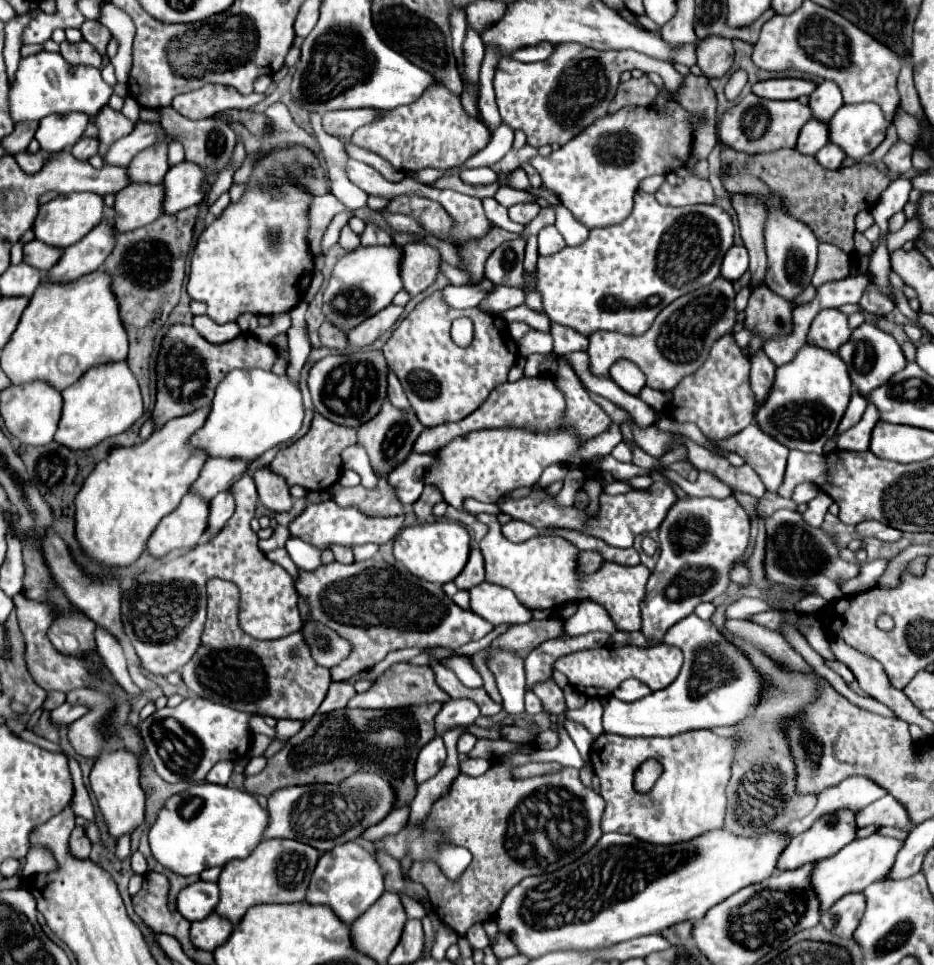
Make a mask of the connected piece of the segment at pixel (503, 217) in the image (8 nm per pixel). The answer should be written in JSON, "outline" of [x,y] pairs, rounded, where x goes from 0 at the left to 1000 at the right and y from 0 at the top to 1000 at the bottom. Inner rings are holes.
{"outline":[[[519,205],[519,222],[521,222],[521,226],[524,226],[528,232],[532,232],[532,234],[545,238],[545,240],[558,242],[558,240],[562,238],[560,232],[555,232],[545,228],[543,216],[539,216],[530,205]]]}

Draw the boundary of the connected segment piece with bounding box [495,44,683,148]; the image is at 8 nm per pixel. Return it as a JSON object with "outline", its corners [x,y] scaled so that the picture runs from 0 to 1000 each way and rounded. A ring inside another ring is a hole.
{"outline":[[[601,46],[592,50],[592,56],[584,64],[560,66],[549,60],[536,60],[530,73],[532,110],[543,131],[562,137],[566,151],[601,151],[609,147],[616,139],[620,139],[626,131],[631,131],[635,124],[650,118],[665,75],[678,70],[703,75],[710,81],[712,91],[716,93],[725,93],[731,85],[731,79],[721,70],[718,64],[708,64],[680,52],[641,54],[628,48]]]}

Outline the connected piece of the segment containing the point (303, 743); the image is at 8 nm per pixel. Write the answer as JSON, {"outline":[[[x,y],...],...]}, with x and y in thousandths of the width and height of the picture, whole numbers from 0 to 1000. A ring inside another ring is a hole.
{"outline":[[[451,730],[451,732],[440,732],[440,734],[427,734],[427,736],[387,736],[387,734],[365,734],[357,738],[354,748],[348,746],[346,742],[337,740],[327,748],[327,752],[307,767],[301,779],[288,785],[284,798],[275,804],[264,804],[262,806],[262,819],[267,823],[279,823],[288,825],[297,817],[305,815],[318,815],[318,812],[357,812],[357,810],[367,810],[380,800],[397,800],[406,802],[416,810],[416,815],[423,821],[423,835],[438,835],[440,829],[446,823],[446,808],[444,808],[444,785],[449,777],[466,763],[464,754],[464,744],[472,736],[472,730]]]}

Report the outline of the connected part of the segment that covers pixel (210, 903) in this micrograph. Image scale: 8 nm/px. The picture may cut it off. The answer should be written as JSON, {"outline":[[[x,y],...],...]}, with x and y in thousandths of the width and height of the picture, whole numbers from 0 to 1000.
{"outline":[[[207,914],[202,918],[198,918],[192,926],[190,926],[190,945],[202,953],[217,953],[222,951],[228,941],[234,935],[234,920],[230,914]]]}

